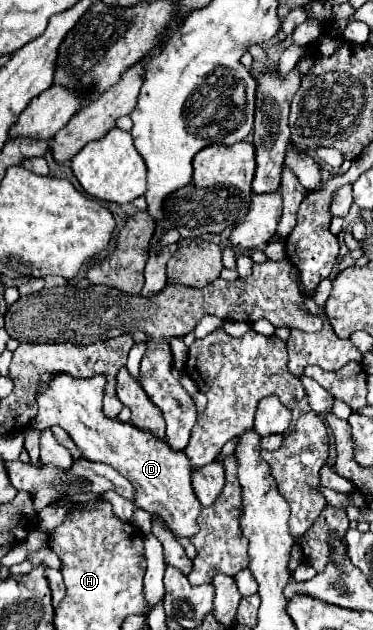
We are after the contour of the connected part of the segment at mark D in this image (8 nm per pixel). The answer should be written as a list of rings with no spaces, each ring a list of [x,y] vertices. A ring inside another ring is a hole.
[[[57,373],[49,381],[43,381],[37,391],[39,411],[31,421],[33,429],[47,429],[55,423],[61,425],[81,449],[83,457],[89,461],[107,463],[127,477],[135,489],[135,505],[153,515],[163,517],[171,527],[175,537],[191,537],[197,533],[197,515],[201,505],[191,487],[191,461],[183,451],[175,451],[167,441],[155,437],[147,429],[137,429],[133,423],[121,423],[103,413],[103,391],[107,385],[105,375],[95,375],[91,379],[77,379],[69,373]]]

